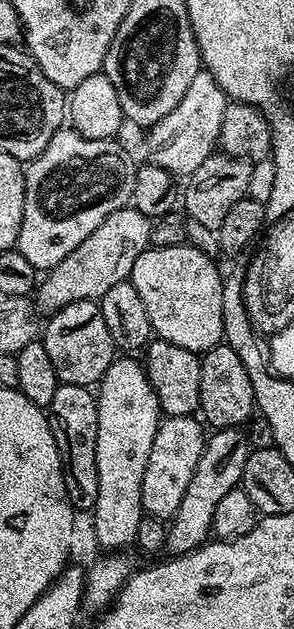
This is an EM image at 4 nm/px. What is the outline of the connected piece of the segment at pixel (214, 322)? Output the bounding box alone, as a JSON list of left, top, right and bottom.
[131,243,223,355]

